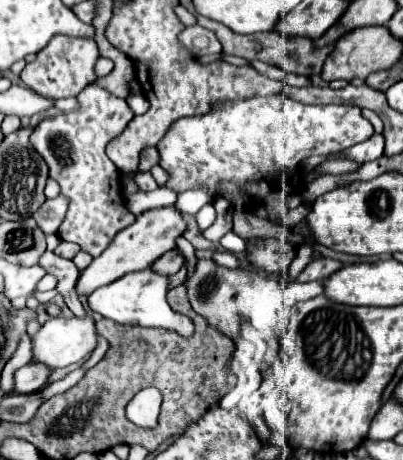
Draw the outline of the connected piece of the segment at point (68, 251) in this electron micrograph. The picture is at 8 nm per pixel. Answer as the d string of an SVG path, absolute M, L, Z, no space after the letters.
M60 242L60 244L58 244L58 248L54 250L54 254L64 256L64 258L74 258L78 250L80 250L80 246L78 246L78 244L72 244L72 242Z

